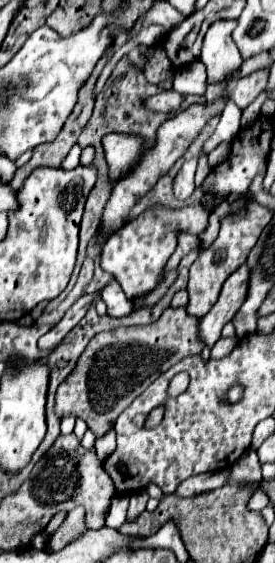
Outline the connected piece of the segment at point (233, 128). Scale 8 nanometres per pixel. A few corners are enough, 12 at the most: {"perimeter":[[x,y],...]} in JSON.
{"perimeter":[[233,101],[221,113],[203,151],[231,141],[241,129],[241,109]]}

